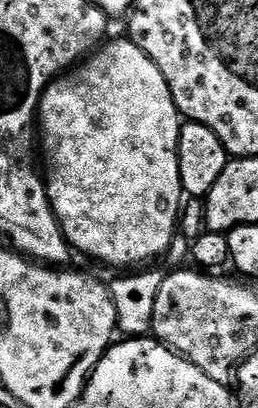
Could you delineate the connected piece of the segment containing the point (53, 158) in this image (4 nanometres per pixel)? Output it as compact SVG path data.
M121 36L112 42L106 41L104 45L93 51L80 64L72 67L68 72L56 77L46 86L41 93L39 107L39 134L45 137L45 162L43 177L45 187L49 193L49 202L53 206L53 214L65 239L74 251L82 250L109 266L125 266L121 268L137 268L142 264L149 264L152 258L157 258L173 242L173 234L179 230L179 215L183 205L183 191L181 189L181 177L179 176L179 156L177 145L183 119L177 112L177 105L167 88L167 80L163 80L163 72L146 56L143 48L139 48L128 37Z

